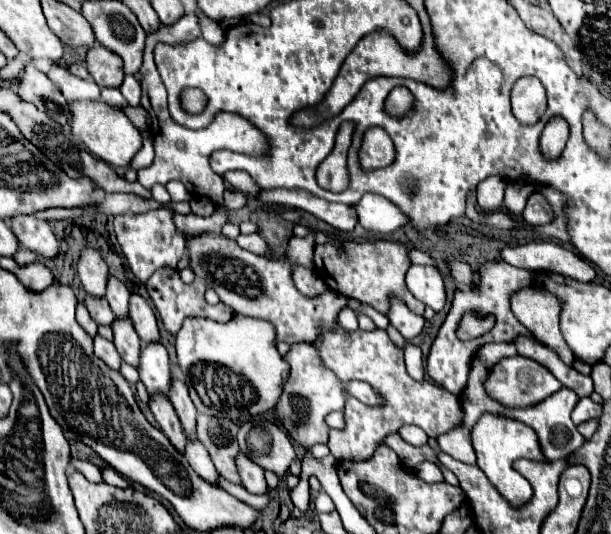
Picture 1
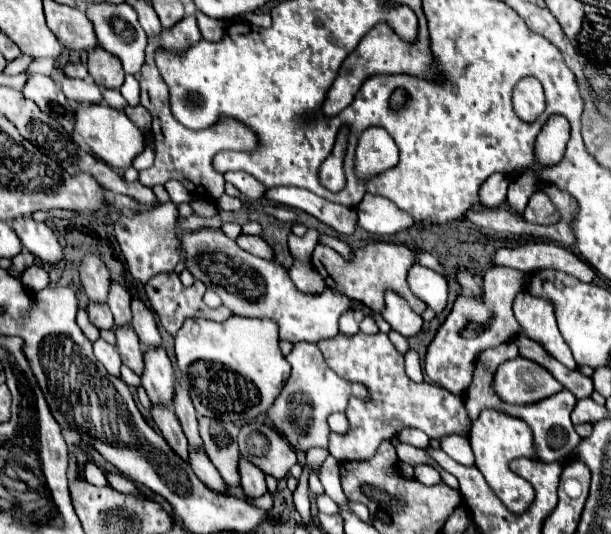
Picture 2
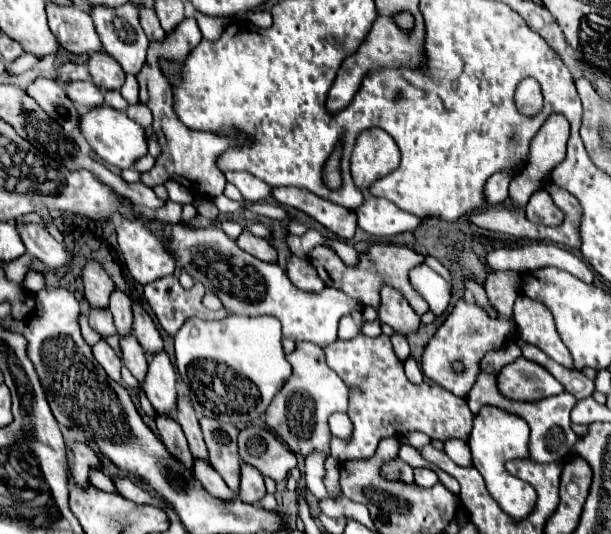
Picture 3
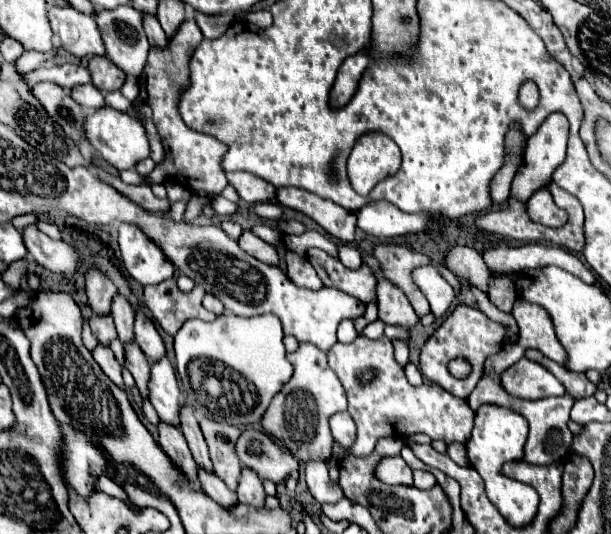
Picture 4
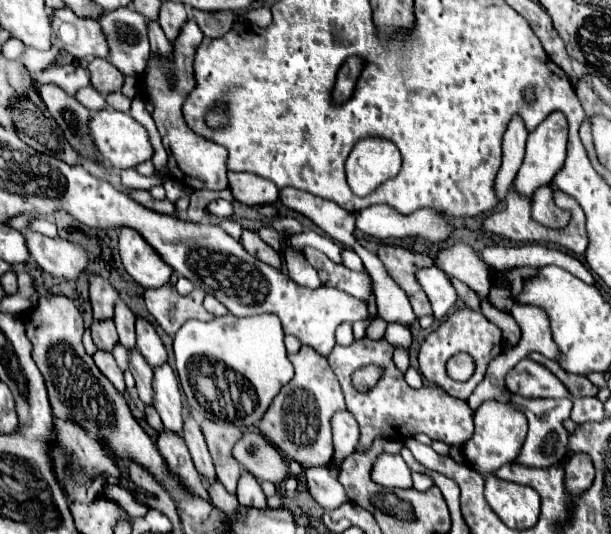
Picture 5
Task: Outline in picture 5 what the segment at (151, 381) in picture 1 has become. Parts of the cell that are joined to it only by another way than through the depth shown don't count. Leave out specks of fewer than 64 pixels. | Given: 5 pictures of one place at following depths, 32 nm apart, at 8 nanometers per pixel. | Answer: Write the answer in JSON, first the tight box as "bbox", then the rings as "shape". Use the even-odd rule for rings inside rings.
{"bbox":[154,364,184,436],"shape":[[[168,364],[154,368],[154,390],[156,390],[156,410],[164,426],[178,436],[182,436],[184,426],[184,406],[178,380]]]}

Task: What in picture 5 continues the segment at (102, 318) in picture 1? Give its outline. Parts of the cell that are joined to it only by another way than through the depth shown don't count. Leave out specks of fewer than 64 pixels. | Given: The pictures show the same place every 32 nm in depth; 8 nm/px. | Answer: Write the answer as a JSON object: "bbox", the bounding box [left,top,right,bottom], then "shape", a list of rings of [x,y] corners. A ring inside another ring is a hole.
{"bbox":[92,320,118,352],"shape":[[[104,320],[104,324],[94,324],[92,322],[92,338],[94,338],[94,344],[98,350],[104,350],[104,352],[112,352],[114,346],[118,344],[118,334],[116,334],[116,328],[114,328],[114,322],[112,320]]]}

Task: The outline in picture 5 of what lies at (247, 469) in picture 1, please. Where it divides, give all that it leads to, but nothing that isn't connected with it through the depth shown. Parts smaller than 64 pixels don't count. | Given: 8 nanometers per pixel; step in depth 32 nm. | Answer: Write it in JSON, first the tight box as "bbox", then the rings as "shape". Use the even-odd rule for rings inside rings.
{"bbox":[236,472,266,508],"shape":[[[242,472],[236,496],[238,496],[240,504],[246,508],[266,508],[266,496],[264,496],[260,484],[256,484],[256,480],[252,480],[252,476],[248,476],[248,472]]]}

